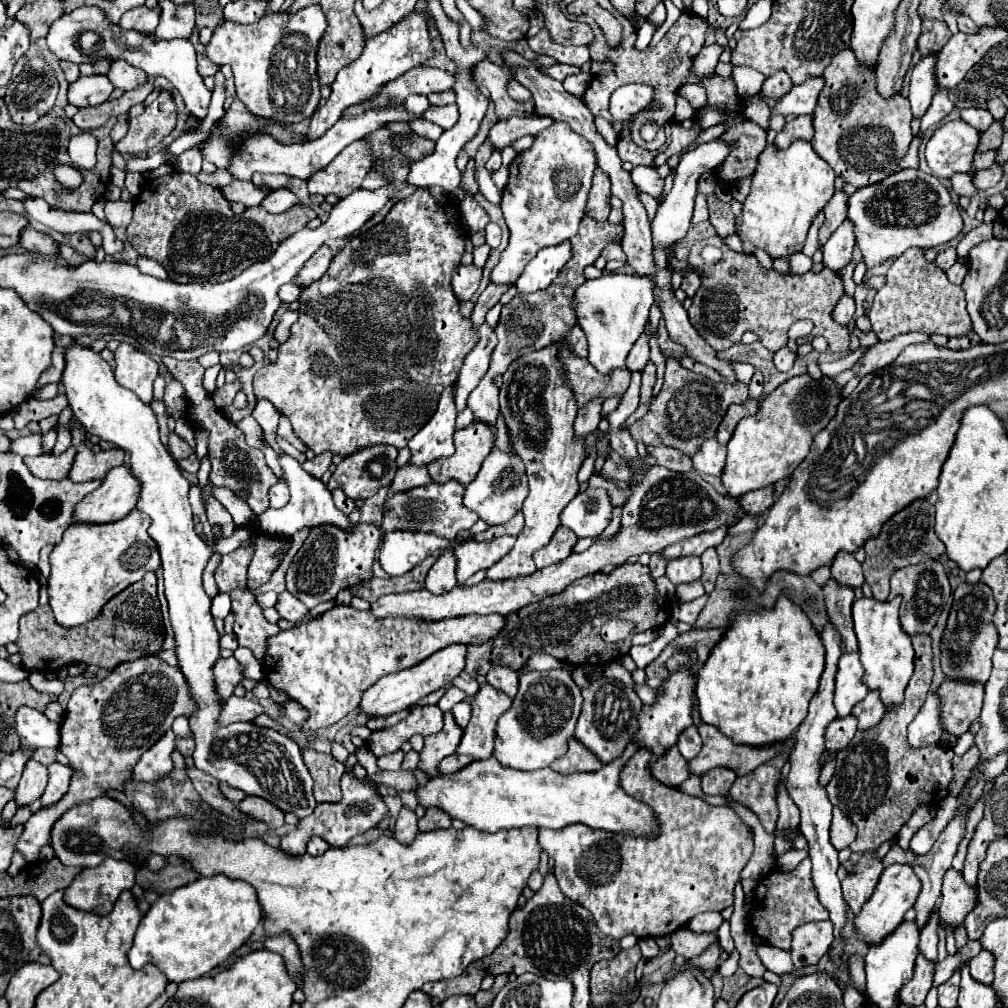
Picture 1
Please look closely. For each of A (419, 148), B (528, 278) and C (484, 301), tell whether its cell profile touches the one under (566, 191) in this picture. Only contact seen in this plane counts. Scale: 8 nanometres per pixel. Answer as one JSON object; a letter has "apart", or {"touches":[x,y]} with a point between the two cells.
{"A":"apart","B":{"touches":[536,254]},"C":{"touches":[499,284]}}

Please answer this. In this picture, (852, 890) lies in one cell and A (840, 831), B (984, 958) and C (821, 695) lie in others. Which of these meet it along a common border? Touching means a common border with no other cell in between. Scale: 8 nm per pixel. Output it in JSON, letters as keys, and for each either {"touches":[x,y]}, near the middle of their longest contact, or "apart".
{"A":"apart","B":"apart","C":{"touches":[842,893]}}

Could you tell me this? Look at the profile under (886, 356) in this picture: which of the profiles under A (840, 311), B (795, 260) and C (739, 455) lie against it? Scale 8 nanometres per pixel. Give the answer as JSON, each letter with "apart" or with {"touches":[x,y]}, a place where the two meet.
{"A":"apart","B":"apart","C":{"touches":[835,383]}}

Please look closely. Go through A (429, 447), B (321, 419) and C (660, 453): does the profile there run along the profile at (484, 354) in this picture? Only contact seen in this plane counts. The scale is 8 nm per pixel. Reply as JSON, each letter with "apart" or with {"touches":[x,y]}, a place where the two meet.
{"A":{"touches":[454,398]},"B":{"touches":[467,354]},"C":"apart"}

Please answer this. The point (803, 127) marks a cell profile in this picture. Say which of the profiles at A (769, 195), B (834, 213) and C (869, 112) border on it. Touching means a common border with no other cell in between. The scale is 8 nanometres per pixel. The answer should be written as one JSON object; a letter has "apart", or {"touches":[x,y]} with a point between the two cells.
{"A":{"touches":[791,143]},"B":"apart","C":{"touches":[813,126]}}

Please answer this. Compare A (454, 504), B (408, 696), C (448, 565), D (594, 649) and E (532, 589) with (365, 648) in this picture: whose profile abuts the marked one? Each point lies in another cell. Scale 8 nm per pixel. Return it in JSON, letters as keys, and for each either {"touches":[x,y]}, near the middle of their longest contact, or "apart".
{"A":"apart","B":{"touches":[406,668]},"C":"apart","D":{"touches":[491,637]},"E":{"touches":[434,620]}}

